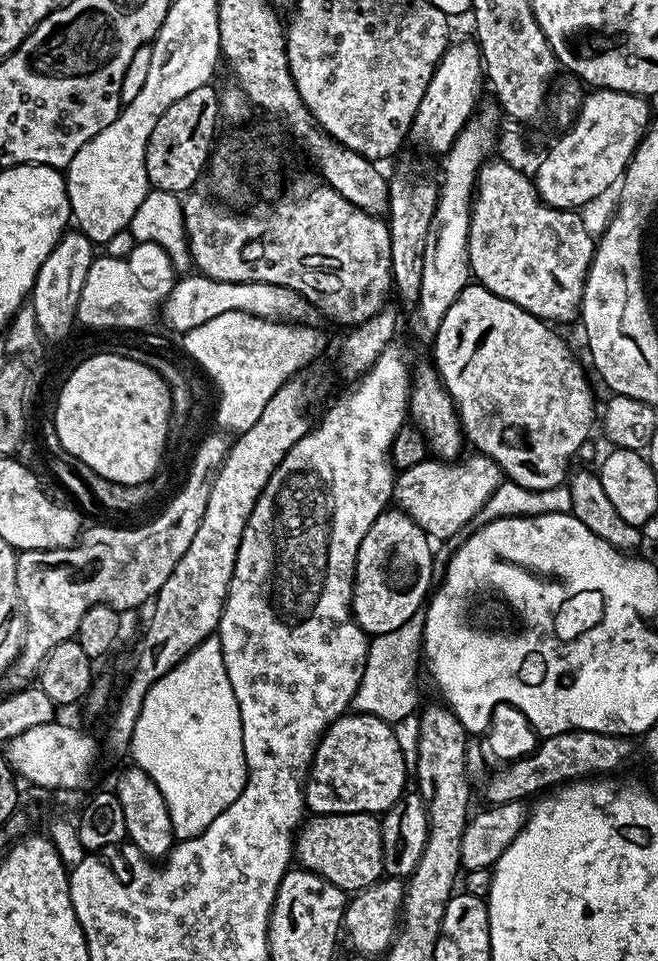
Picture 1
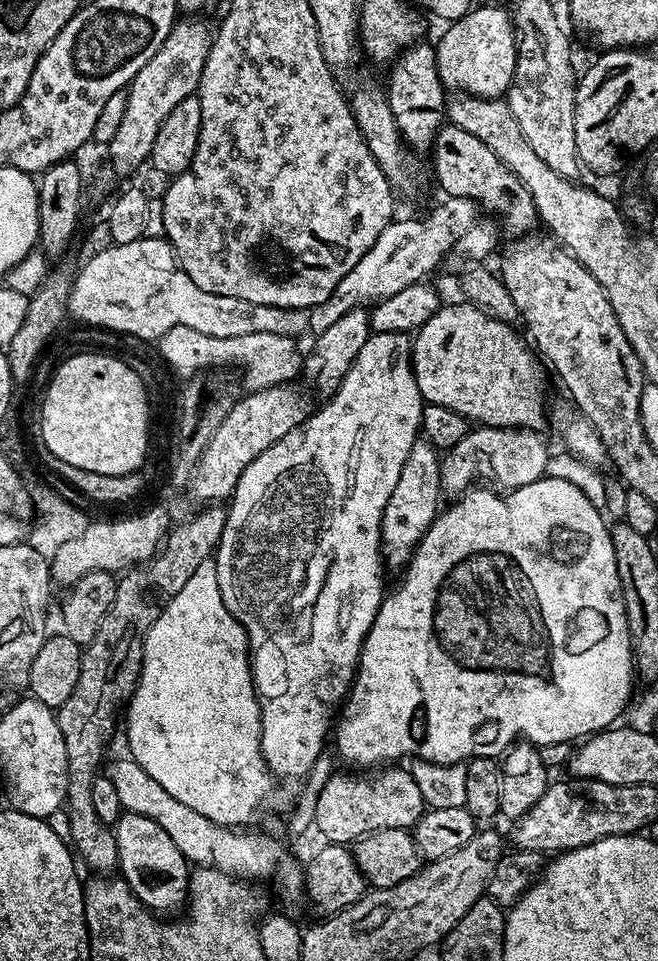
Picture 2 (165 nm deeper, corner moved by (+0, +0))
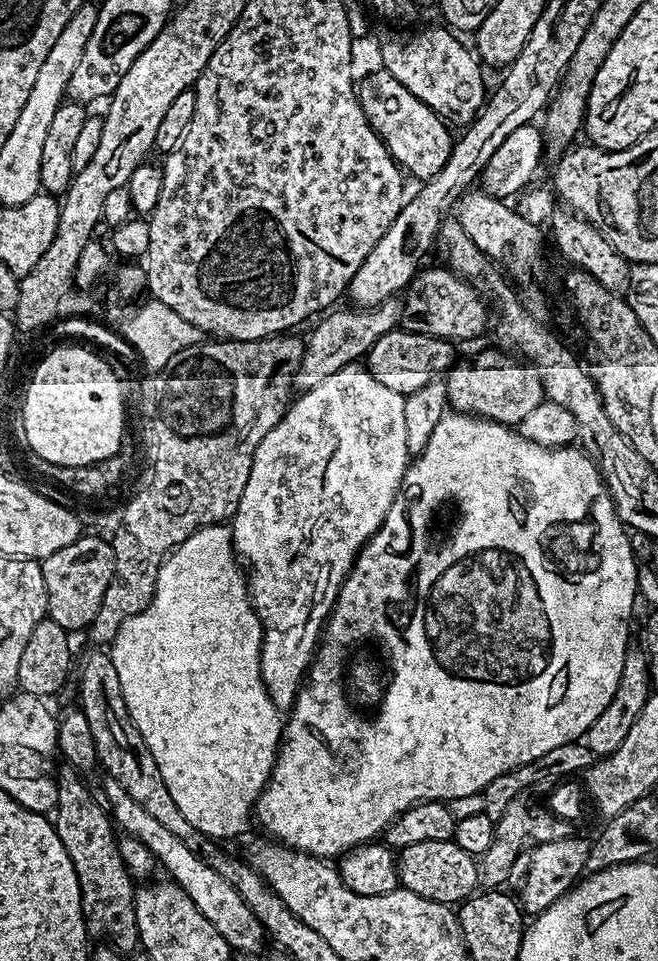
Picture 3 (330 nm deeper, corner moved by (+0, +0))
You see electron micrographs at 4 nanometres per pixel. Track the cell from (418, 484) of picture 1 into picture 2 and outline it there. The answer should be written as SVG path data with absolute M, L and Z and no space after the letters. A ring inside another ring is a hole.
M473 427L462 438L462 442L443 453L440 462L443 495L452 496L448 498L459 497L481 482L511 490L544 479L550 449L540 435L539 431L530 428Z

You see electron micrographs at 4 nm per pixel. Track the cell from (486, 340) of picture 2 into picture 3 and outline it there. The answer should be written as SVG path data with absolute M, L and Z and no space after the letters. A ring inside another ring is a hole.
M393 330L378 338L378 342L374 342L366 357L366 367L370 374L374 374L374 378L378 378L378 382L382 382L382 386L406 397L414 390L422 390L422 386L426 386L441 374L447 373L454 363L452 348L449 341L433 336Z

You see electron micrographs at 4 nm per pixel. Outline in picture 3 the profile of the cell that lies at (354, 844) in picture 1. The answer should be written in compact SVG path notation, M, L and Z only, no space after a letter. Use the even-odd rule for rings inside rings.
M455 839L443 840L442 842L417 842L415 846L406 846L405 848L399 849L396 869L400 875L401 888L410 890L414 894L422 894L422 898L430 898L430 902L438 902L439 904L446 904L449 906L459 906L463 904L469 896L477 891L478 885L480 884L480 866L477 857L472 856L466 850L462 850L462 846L458 846Z

